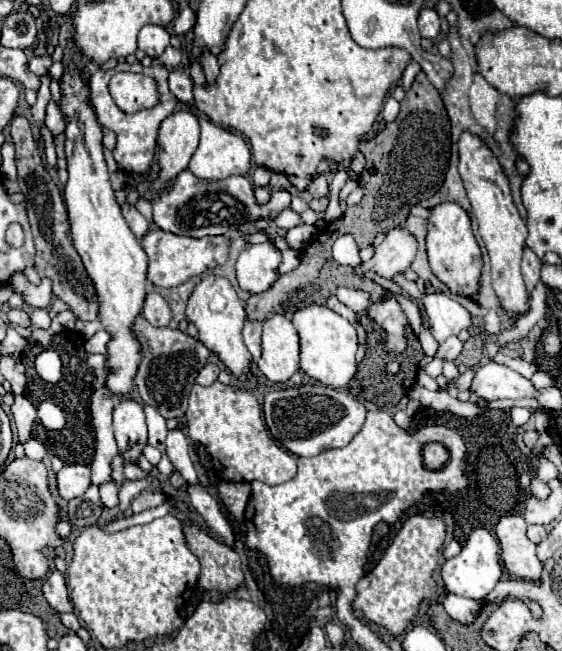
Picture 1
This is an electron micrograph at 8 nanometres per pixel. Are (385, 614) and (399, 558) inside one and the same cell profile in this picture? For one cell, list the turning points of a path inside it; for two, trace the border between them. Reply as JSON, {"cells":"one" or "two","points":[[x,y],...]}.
{"cells":"one","points":[[385,585]]}

